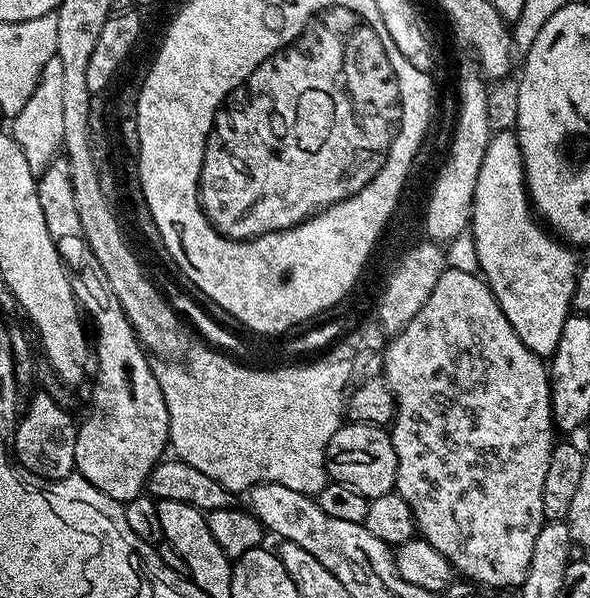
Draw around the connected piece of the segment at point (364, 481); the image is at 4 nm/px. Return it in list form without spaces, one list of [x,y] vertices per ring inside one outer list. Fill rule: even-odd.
[[[341,424],[334,438],[330,438],[330,446],[326,446],[326,466],[335,483],[358,490],[368,501],[390,494],[395,489],[398,474],[398,454],[394,454],[391,431],[378,424]]]

